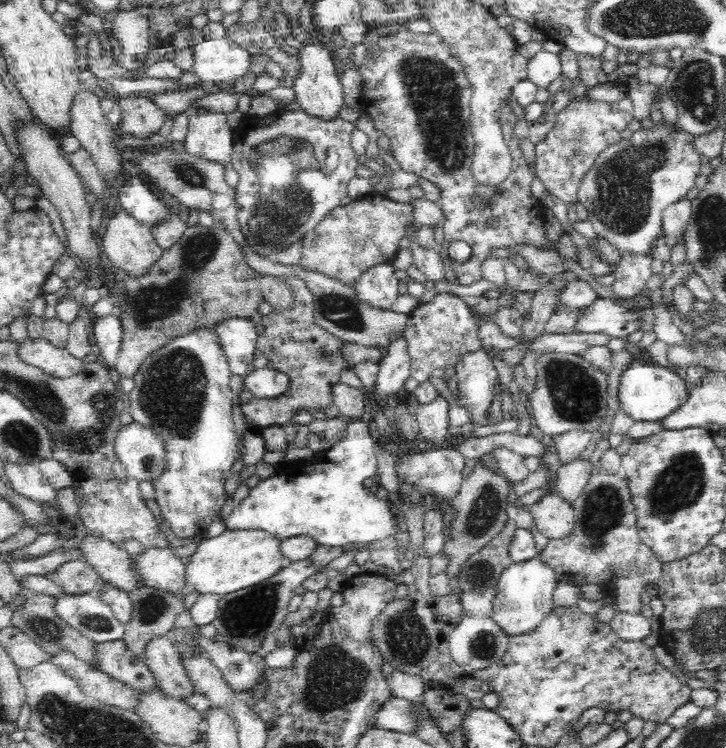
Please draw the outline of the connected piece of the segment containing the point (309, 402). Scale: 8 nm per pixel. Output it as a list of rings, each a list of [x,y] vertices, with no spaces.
[[[300,276],[281,278],[282,283],[292,291],[293,301],[286,309],[273,309],[263,317],[263,323],[256,326],[257,349],[269,361],[267,366],[283,372],[289,383],[280,396],[270,399],[253,397],[248,403],[240,403],[242,414],[251,426],[244,432],[242,462],[247,466],[254,465],[267,452],[264,437],[259,430],[270,426],[285,427],[290,420],[294,420],[294,412],[299,410],[322,410],[322,412],[328,410],[328,406],[333,404],[332,388],[340,384],[342,372],[353,367],[342,354],[347,342],[318,325],[314,310],[314,295],[303,278]]]

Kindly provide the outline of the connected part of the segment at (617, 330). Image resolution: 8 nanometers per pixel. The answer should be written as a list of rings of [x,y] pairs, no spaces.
[[[598,297],[590,306],[580,309],[574,333],[610,333],[612,338],[620,338],[632,334],[642,328],[644,310],[630,312],[618,306],[613,300]]]

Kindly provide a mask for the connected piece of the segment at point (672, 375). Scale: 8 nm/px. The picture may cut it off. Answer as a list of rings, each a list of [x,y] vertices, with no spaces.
[[[632,360],[620,375],[618,404],[620,412],[634,422],[658,422],[674,412],[686,399],[690,384],[668,367]]]

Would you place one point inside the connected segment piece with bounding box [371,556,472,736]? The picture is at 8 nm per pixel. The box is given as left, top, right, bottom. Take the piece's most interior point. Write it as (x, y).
(412, 633)

